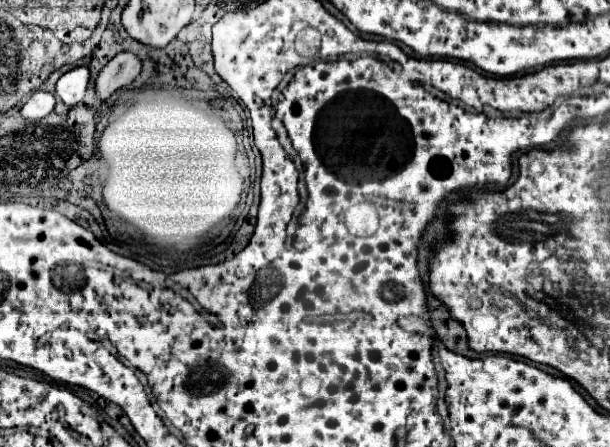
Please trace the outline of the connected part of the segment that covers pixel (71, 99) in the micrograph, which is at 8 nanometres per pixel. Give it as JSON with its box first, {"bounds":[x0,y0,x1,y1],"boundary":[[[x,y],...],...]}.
{"bounds":[54,68,90,106],"boundary":[[[74,68],[66,74],[62,74],[56,82],[54,94],[66,104],[66,106],[76,106],[86,92],[90,80],[90,70],[88,68]]]}

